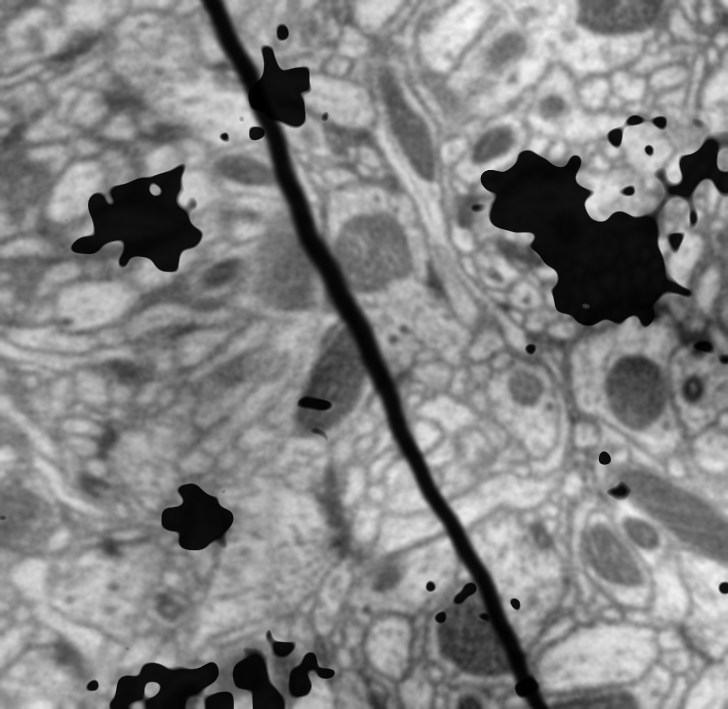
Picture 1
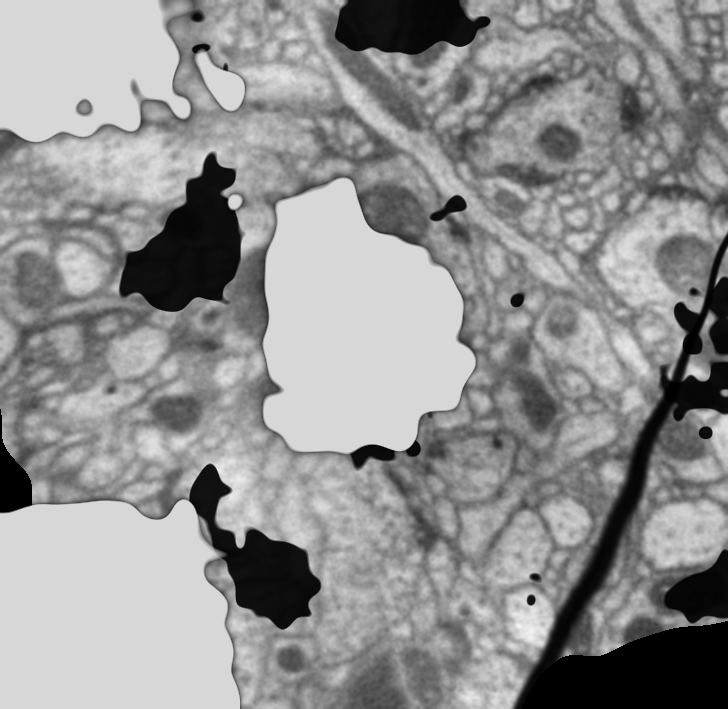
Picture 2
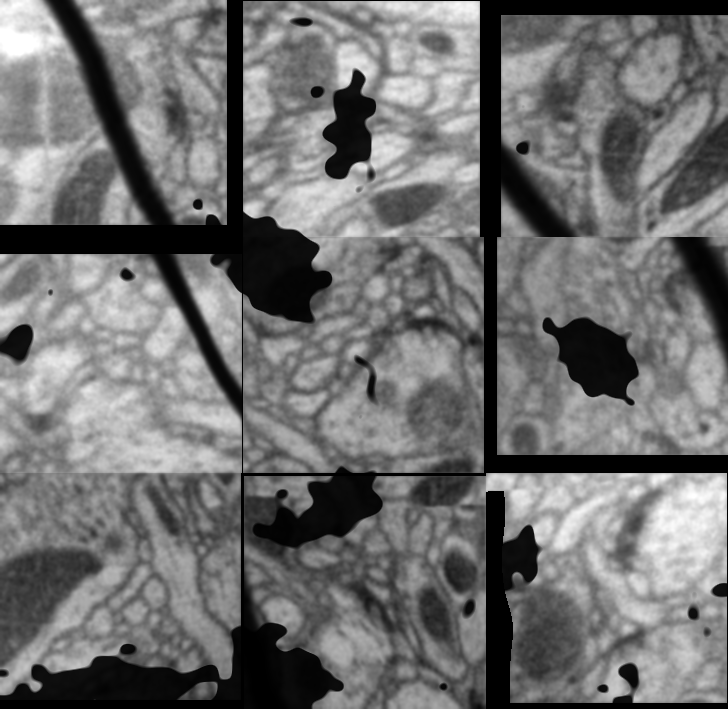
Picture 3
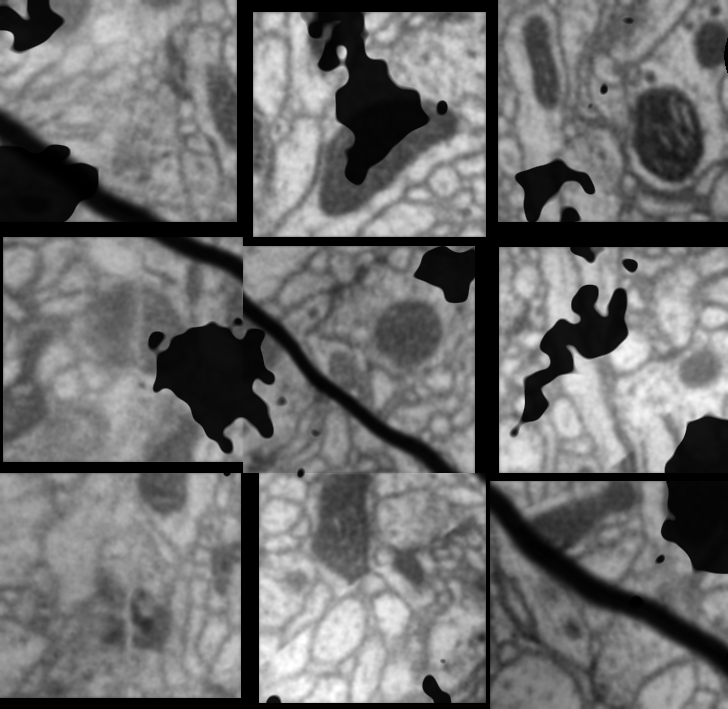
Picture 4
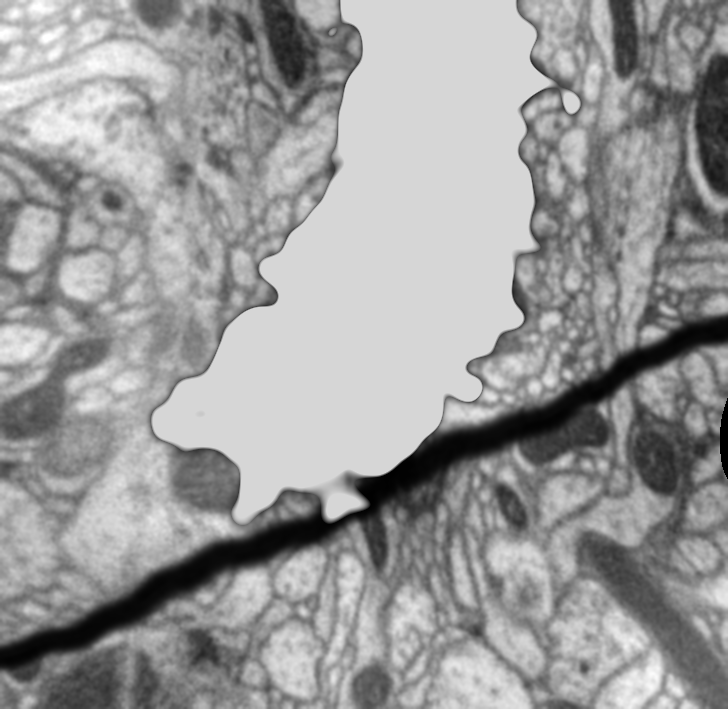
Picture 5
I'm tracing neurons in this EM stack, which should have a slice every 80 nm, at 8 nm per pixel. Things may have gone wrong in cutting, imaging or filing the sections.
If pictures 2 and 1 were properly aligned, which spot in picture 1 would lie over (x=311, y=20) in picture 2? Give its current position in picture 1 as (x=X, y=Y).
(x=365, y=41)

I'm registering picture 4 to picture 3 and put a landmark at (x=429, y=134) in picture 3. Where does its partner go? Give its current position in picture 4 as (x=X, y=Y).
(x=22, y=322)

